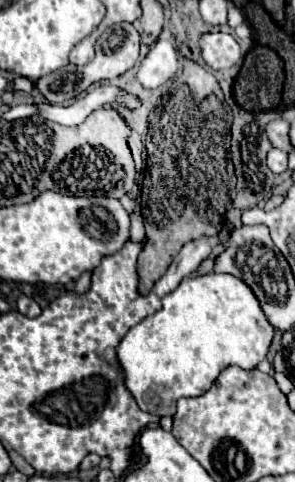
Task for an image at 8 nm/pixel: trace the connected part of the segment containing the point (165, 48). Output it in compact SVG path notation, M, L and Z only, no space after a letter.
M161 38L151 46L149 54L141 60L137 70L137 82L143 88L153 90L165 84L169 78L173 78L177 70L179 70L177 50L171 40Z

